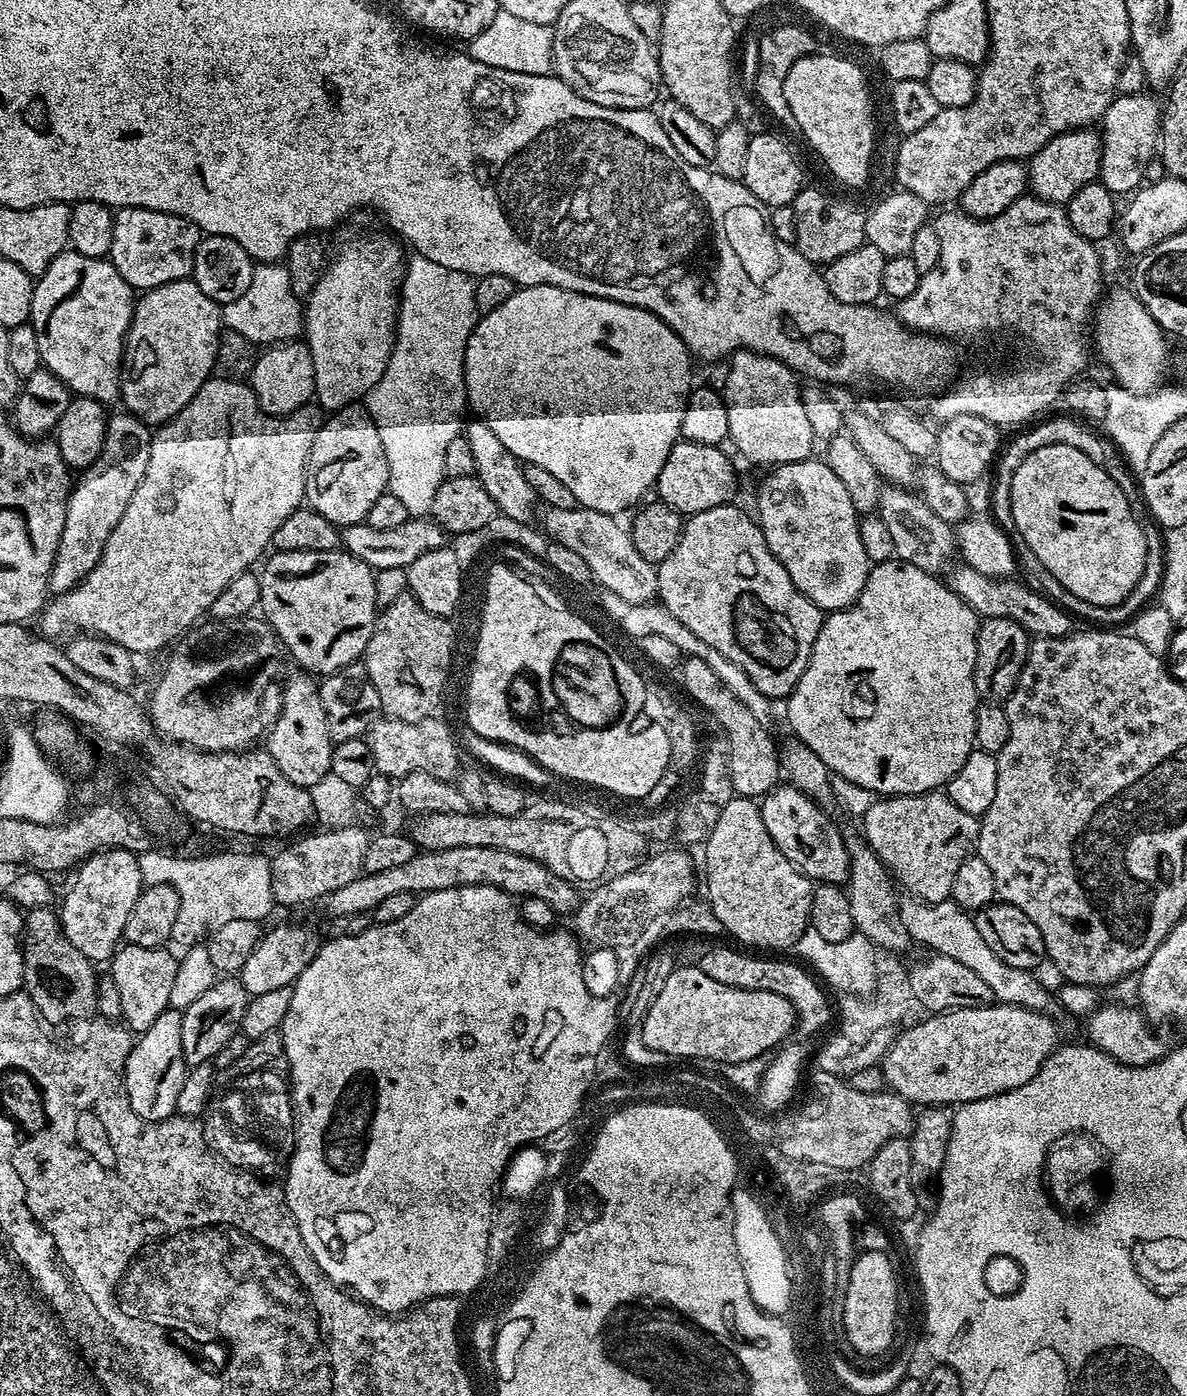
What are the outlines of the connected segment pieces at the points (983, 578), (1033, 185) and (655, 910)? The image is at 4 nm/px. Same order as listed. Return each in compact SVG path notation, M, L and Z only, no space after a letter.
M961 563L960 568L952 572L950 587L976 612L980 618L1010 618L1018 622L1033 637L1038 636L1066 636L1073 631L1073 617L1063 608L1052 603L1047 596L1029 588L1027 584L1016 578L1001 578L987 576L970 565Z
M1091 127L1075 128L1072 132L1063 132L1061 136L1055 136L1050 142L1046 142L1046 146L1042 146L1042 150L1038 150L1027 161L1028 169L1028 185L1031 195L1037 196L1040 200L1045 200L1051 204L1067 205L1070 198L1074 198L1074 194L1078 194L1078 190L1082 190L1082 186L1093 183L1100 174L1100 137L1099 131L1093 130Z
M676 846L673 847L669 852L660 852L657 856L656 853L649 855L644 863L639 864L634 870L622 874L622 878L614 878L610 882L593 887L591 889L592 897L589 900L587 897L574 913L574 919L576 919L575 935L585 945L588 943L589 949L605 948L612 950L618 960L621 981L627 982L635 974L640 959L642 959L642 964L645 957L649 955L648 947L659 938L660 927L662 929L665 927L668 916L693 899L692 891L696 888L696 872L698 876L697 865L696 868L692 865L687 851Z

